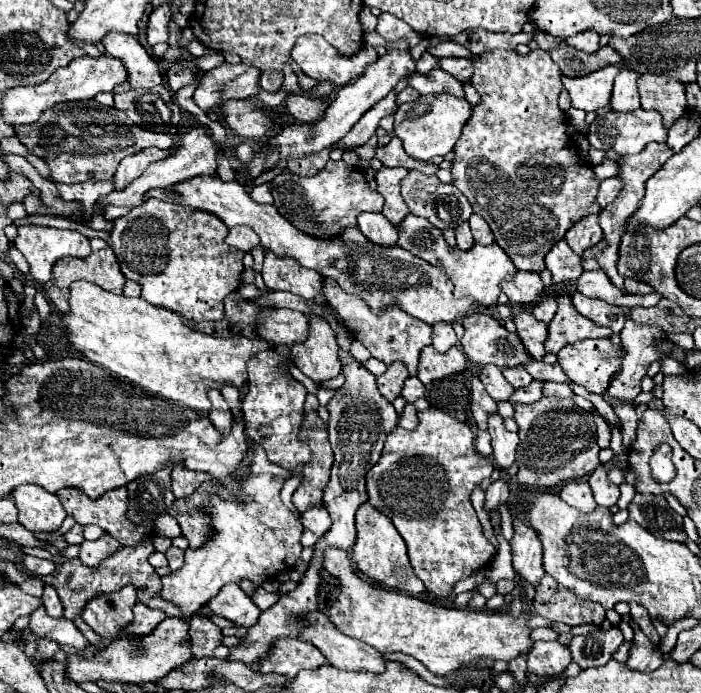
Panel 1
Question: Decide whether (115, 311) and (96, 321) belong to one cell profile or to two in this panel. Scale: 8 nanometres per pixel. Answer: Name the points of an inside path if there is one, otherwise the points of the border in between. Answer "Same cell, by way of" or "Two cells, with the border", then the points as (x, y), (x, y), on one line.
Same cell, by way of (109, 325)

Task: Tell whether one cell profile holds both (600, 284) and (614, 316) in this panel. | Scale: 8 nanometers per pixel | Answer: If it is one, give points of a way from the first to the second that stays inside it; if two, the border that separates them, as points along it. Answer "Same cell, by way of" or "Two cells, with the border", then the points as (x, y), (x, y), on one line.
Two cells, with the border (578, 292), (583, 293), (586, 297), (601, 299), (610, 305), (627, 310)

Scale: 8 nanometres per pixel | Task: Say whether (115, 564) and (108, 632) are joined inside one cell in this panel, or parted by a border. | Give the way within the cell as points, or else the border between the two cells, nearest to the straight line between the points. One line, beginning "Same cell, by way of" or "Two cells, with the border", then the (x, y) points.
Two cells, with the border (80, 616), (84, 605), (89, 600), (104, 593), (119, 591), (127, 584), (132, 584), (138, 590), (139, 602)

